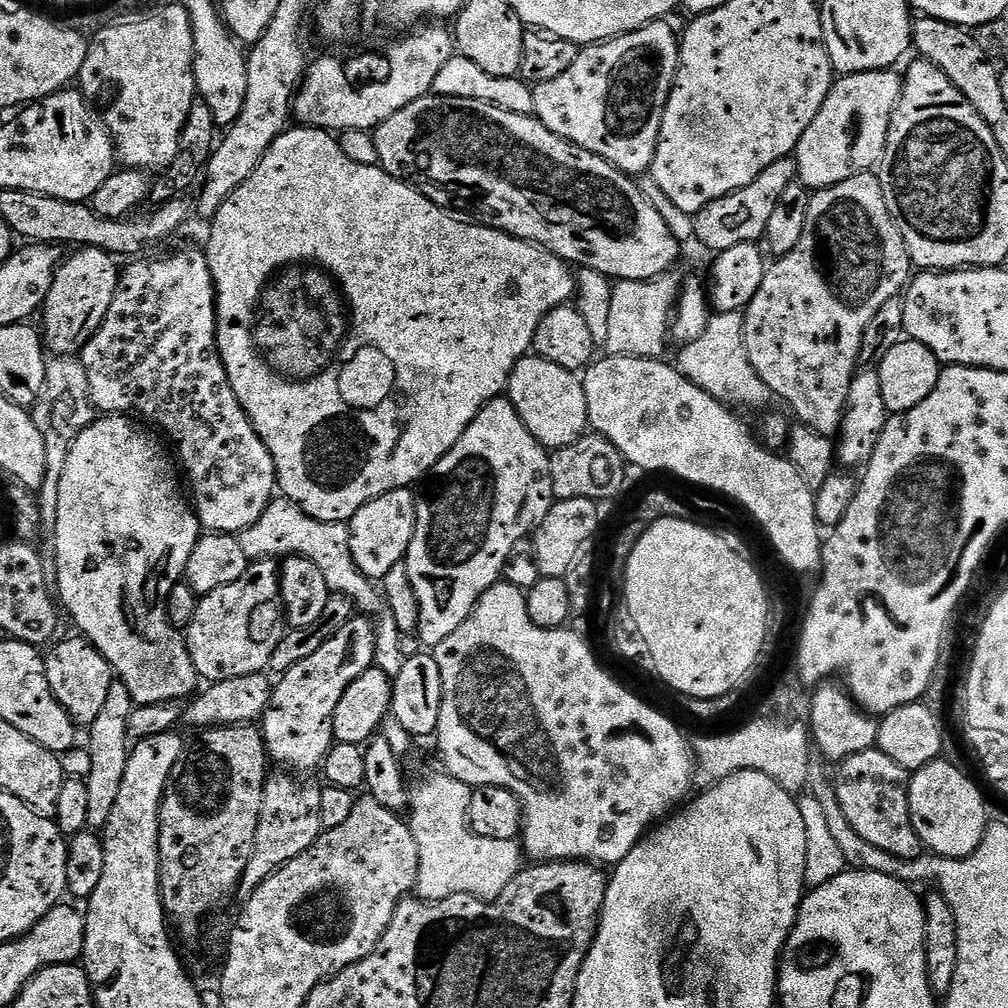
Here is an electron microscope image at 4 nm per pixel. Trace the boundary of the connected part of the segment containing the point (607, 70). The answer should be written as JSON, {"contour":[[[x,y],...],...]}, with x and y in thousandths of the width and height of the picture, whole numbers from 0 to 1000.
{"contour":[[[651,20],[620,36],[576,47],[565,69],[554,73],[554,77],[549,77],[547,81],[538,81],[529,86],[528,114],[538,121],[538,125],[542,125],[542,129],[546,129],[546,133],[554,133],[554,137],[564,139],[577,149],[585,149],[585,153],[593,153],[593,157],[605,161],[621,175],[634,176],[647,166],[657,113],[665,97],[674,57],[673,32],[659,20]]]}

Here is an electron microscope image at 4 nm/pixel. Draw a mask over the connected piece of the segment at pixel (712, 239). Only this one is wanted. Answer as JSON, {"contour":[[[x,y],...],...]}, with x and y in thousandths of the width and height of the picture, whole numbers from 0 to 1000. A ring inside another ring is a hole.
{"contour":[[[789,158],[773,159],[766,165],[760,165],[744,185],[736,185],[736,188],[720,192],[708,200],[704,200],[687,219],[689,241],[703,246],[706,252],[724,248],[724,244],[733,242],[748,242],[757,239],[758,229],[764,220],[764,211],[768,208],[776,188],[791,178]]]}

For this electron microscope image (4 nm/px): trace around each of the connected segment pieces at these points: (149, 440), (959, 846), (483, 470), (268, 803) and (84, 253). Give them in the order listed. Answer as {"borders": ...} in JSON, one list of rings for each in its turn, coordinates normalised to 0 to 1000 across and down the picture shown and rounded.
{"borders":[[[[103,411],[92,416],[91,422],[83,425],[81,431],[77,431],[77,435],[69,446],[69,454],[65,454],[65,466],[62,466],[62,478],[58,482],[58,575],[56,579],[59,598],[63,602],[63,599],[67,602],[67,607],[71,610],[72,617],[80,623],[76,624],[81,628],[83,634],[89,636],[91,642],[98,645],[102,651],[106,651],[112,668],[117,672],[118,678],[123,679],[125,685],[129,685],[129,692],[132,699],[135,700],[160,698],[170,694],[183,696],[195,686],[196,672],[192,665],[192,657],[188,653],[187,636],[184,628],[167,616],[166,598],[167,590],[171,588],[171,582],[180,578],[185,565],[185,558],[188,558],[188,550],[200,531],[198,516],[190,506],[188,493],[181,487],[181,476],[177,471],[177,464],[172,453],[168,449],[167,453],[159,445],[158,438],[146,429],[146,427],[148,428],[146,424],[143,426],[138,423],[143,424],[126,412]]],[[[939,752],[924,754],[901,775],[903,792],[903,815],[911,827],[914,838],[922,846],[936,849],[938,853],[958,851],[970,843],[974,827],[982,816],[980,798],[972,782],[952,762],[947,762]]],[[[503,395],[488,397],[474,410],[470,419],[466,419],[466,423],[458,431],[458,435],[454,435],[454,438],[450,438],[448,445],[430,462],[429,467],[423,473],[421,482],[421,485],[416,485],[413,494],[413,521],[411,522],[411,534],[405,543],[403,559],[407,581],[411,581],[411,593],[415,593],[415,605],[417,606],[412,630],[417,631],[418,637],[422,639],[418,640],[422,644],[432,645],[436,639],[442,637],[442,633],[446,633],[446,629],[450,629],[450,625],[454,625],[454,621],[458,621],[458,617],[462,617],[462,613],[468,608],[472,598],[476,596],[476,590],[482,585],[486,585],[486,581],[493,579],[499,572],[500,563],[513,547],[512,539],[520,531],[521,535],[536,521],[538,514],[542,514],[542,510],[546,510],[550,499],[548,475],[546,474],[546,452],[540,441],[535,440],[530,435],[530,431],[526,431],[526,427],[522,427],[522,423],[516,418],[516,412],[510,407],[507,397]]],[[[274,764],[267,769],[260,788],[260,808],[256,812],[256,827],[252,831],[252,843],[242,864],[237,884],[249,887],[268,867],[284,859],[296,847],[308,843],[312,835],[322,824],[319,819],[319,788],[314,779],[297,778],[293,769]]],[[[82,244],[76,245],[72,250],[75,250],[72,254],[64,253],[61,257],[42,307],[42,314],[44,313],[42,336],[45,346],[58,353],[75,353],[83,348],[85,339],[95,330],[99,320],[105,315],[105,308],[109,308],[109,300],[113,300],[113,288],[119,279],[120,267],[115,266],[116,259],[108,250],[102,250],[99,246]]]]}

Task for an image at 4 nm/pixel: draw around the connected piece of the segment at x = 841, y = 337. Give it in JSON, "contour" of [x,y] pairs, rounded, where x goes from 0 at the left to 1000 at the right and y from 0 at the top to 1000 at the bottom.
{"contour":[[[862,169],[851,173],[847,177],[839,177],[839,181],[831,181],[831,185],[814,187],[805,191],[802,207],[800,208],[800,224],[796,224],[796,236],[792,236],[792,242],[779,254],[767,257],[759,265],[756,284],[752,284],[752,290],[738,307],[738,346],[740,355],[744,355],[744,363],[748,363],[748,371],[760,379],[763,390],[774,397],[783,405],[781,408],[799,425],[804,425],[816,434],[828,434],[833,423],[833,414],[837,411],[839,403],[839,391],[843,391],[843,379],[851,368],[851,356],[855,343],[856,331],[860,323],[866,317],[871,308],[878,304],[879,300],[892,295],[896,291],[903,275],[906,273],[907,263],[904,254],[899,248],[899,240],[895,232],[889,227],[887,216],[883,216],[883,208],[879,204],[879,196],[875,192],[873,176],[868,170]]]}

